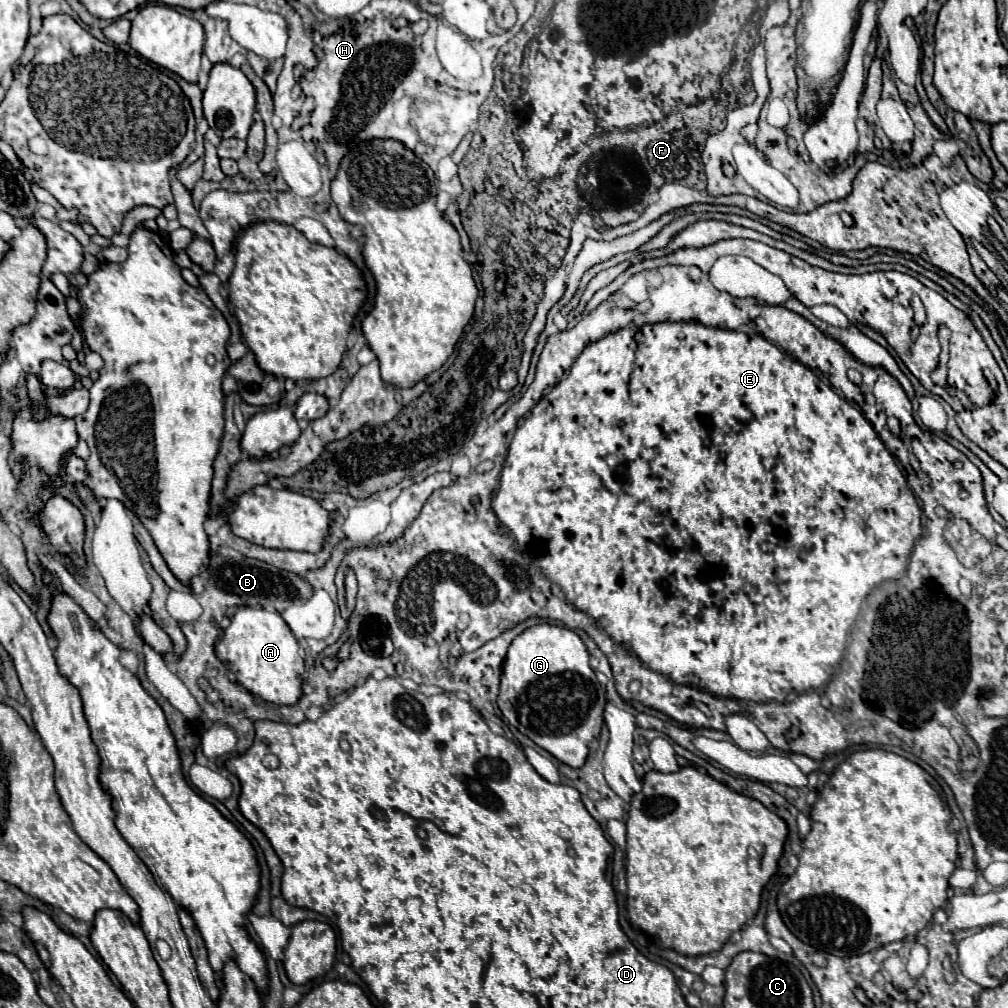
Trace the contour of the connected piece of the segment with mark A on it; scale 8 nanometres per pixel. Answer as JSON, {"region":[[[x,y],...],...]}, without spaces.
{"region":[[[240,608],[230,626],[222,630],[222,638],[216,644],[218,658],[230,666],[236,680],[254,696],[272,704],[296,704],[302,696],[304,684],[304,658],[300,656],[298,640],[278,612],[264,608]]]}

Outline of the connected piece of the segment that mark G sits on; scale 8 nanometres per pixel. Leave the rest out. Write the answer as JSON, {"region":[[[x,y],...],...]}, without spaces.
{"region":[[[536,624],[516,636],[508,648],[496,704],[502,716],[534,744],[560,762],[580,768],[588,758],[588,744],[600,736],[604,724],[606,690],[588,664],[582,638],[566,626]]]}

